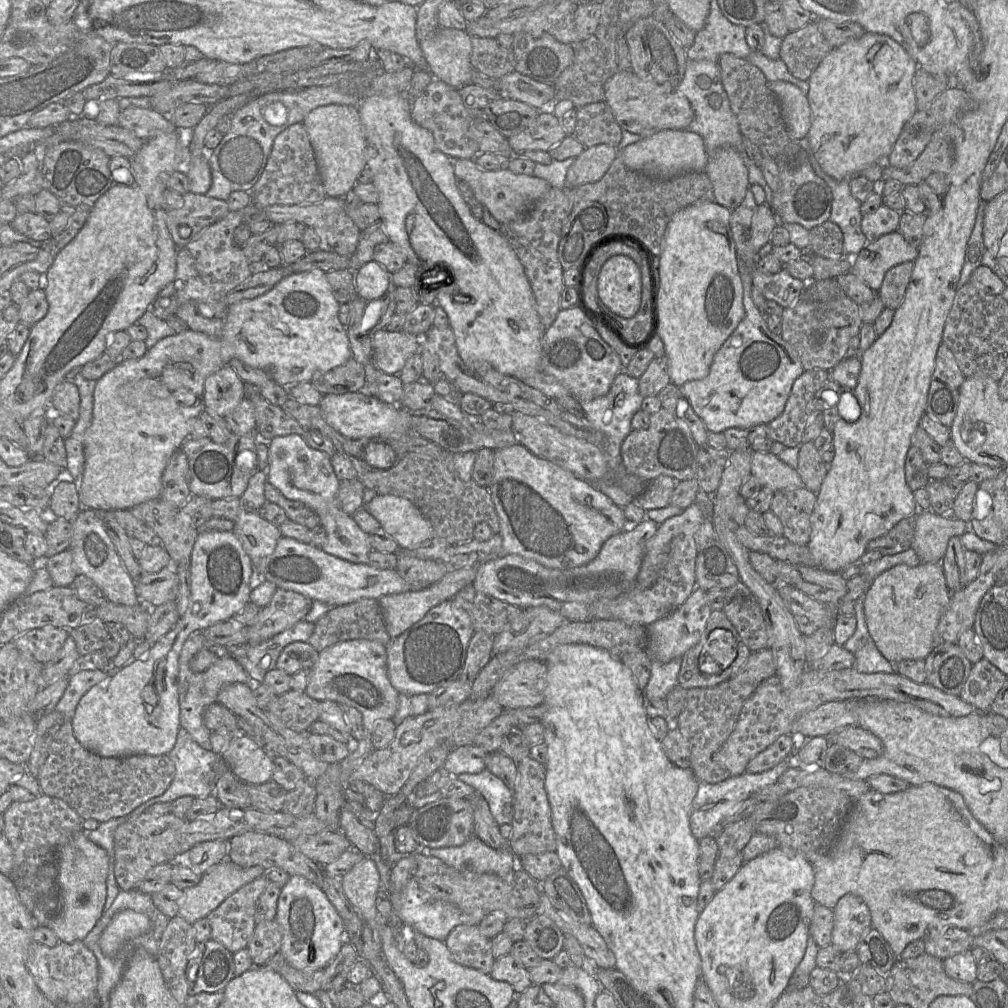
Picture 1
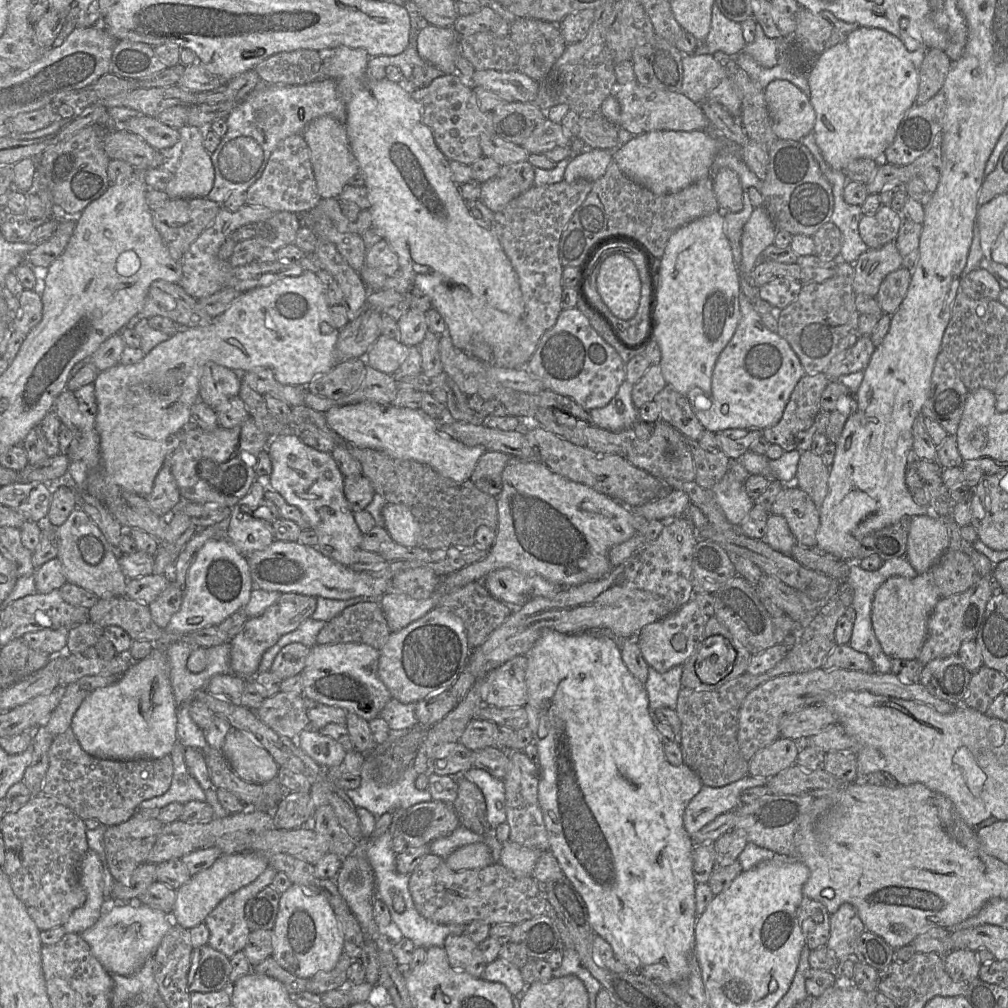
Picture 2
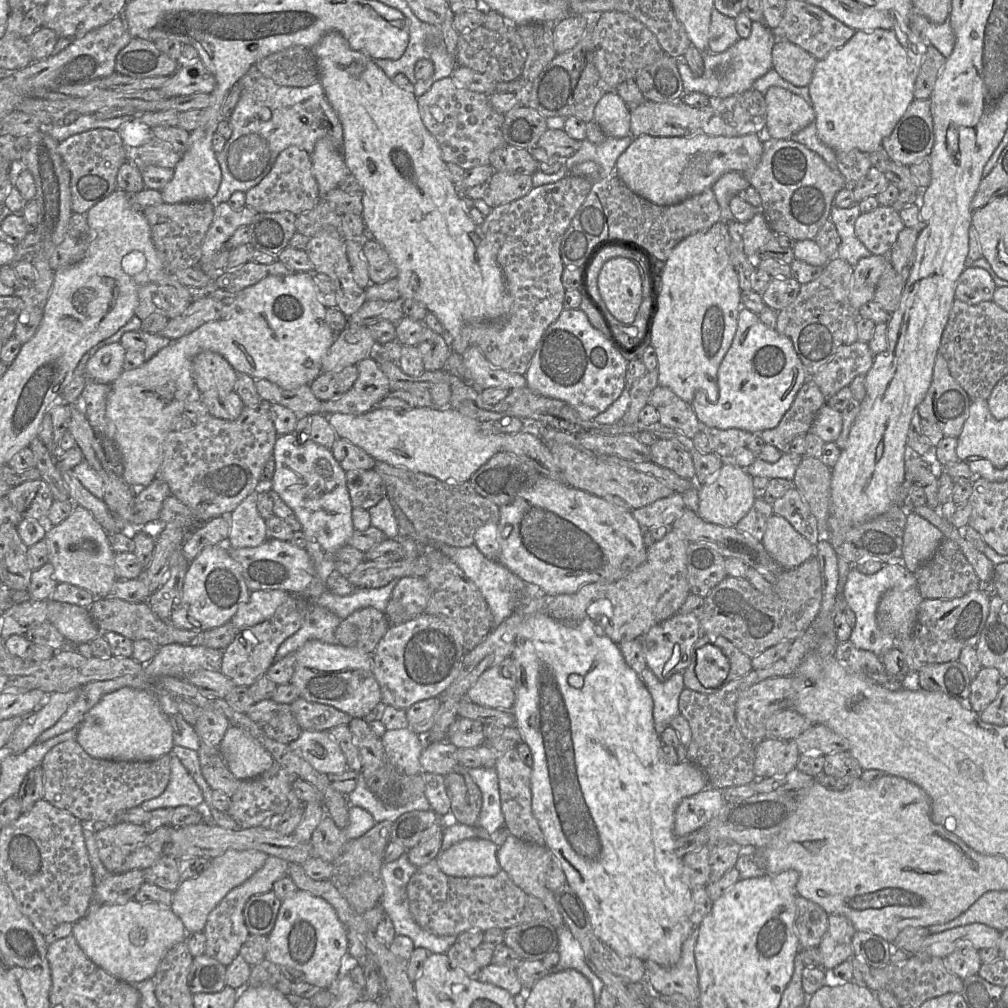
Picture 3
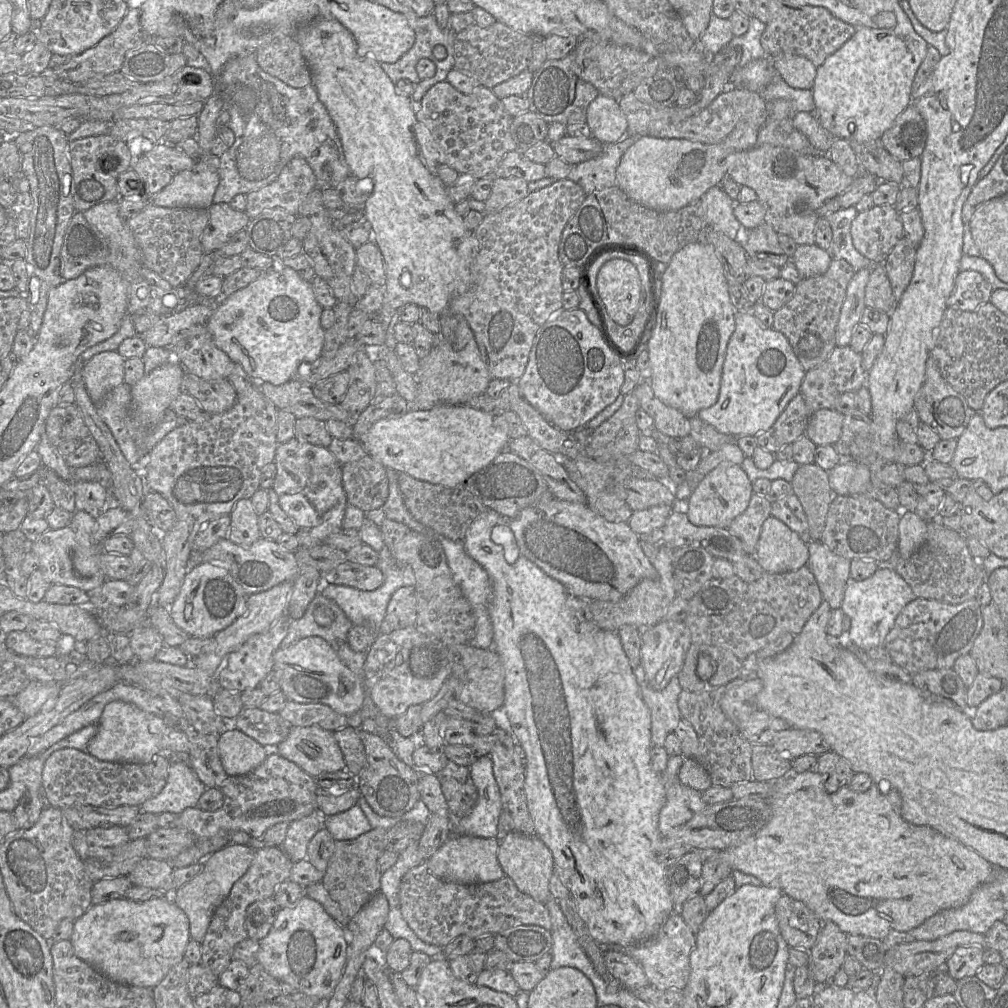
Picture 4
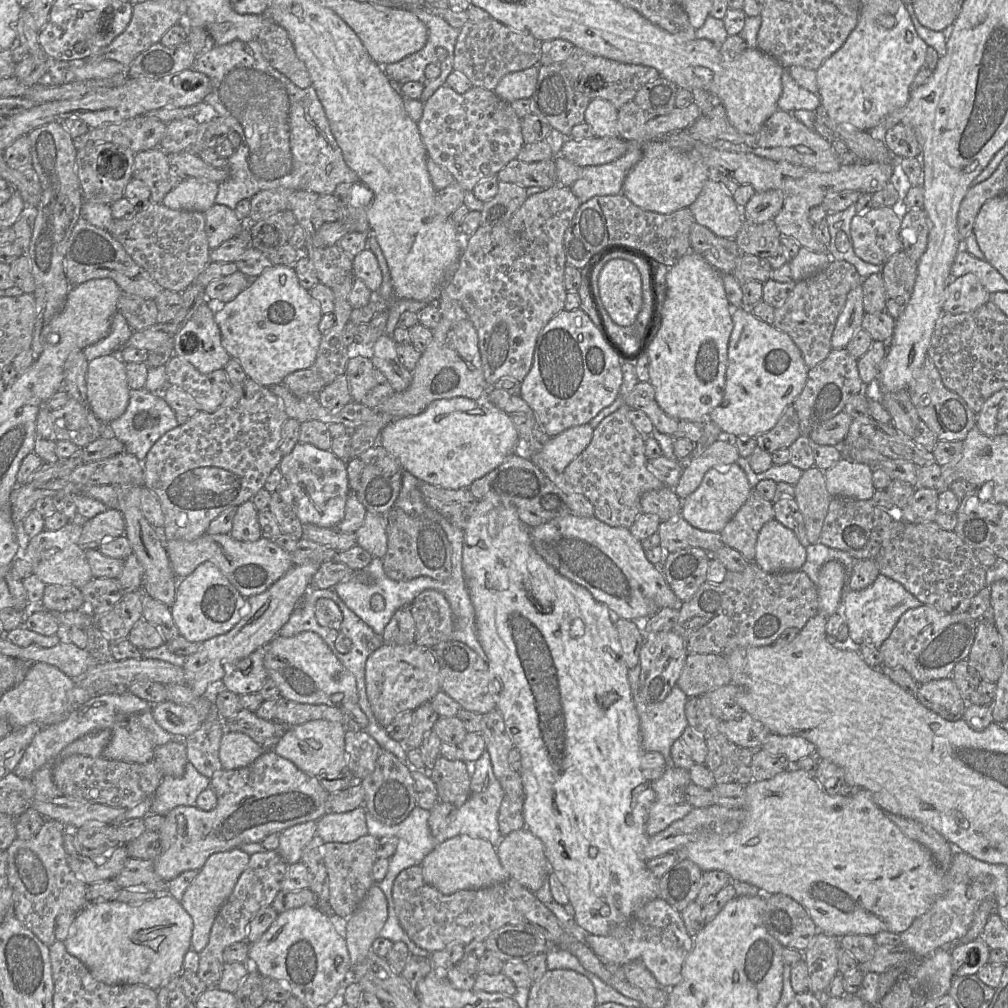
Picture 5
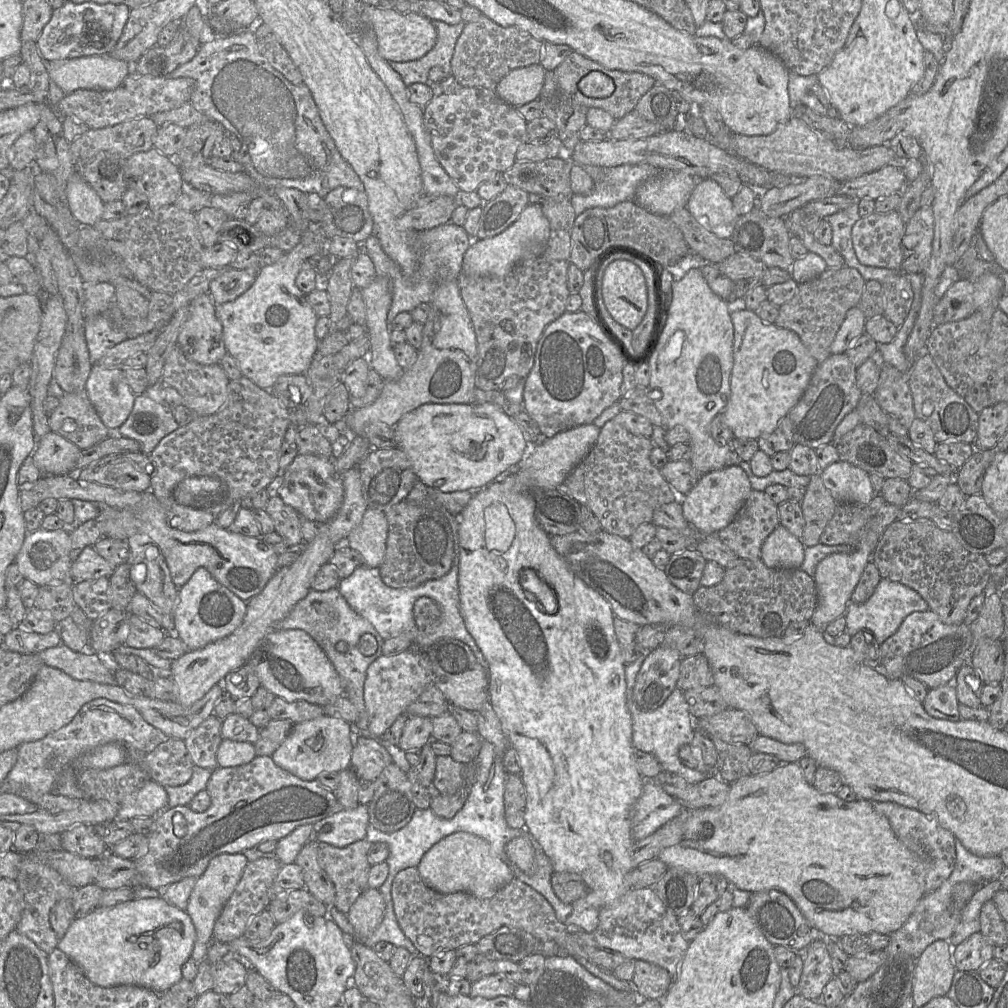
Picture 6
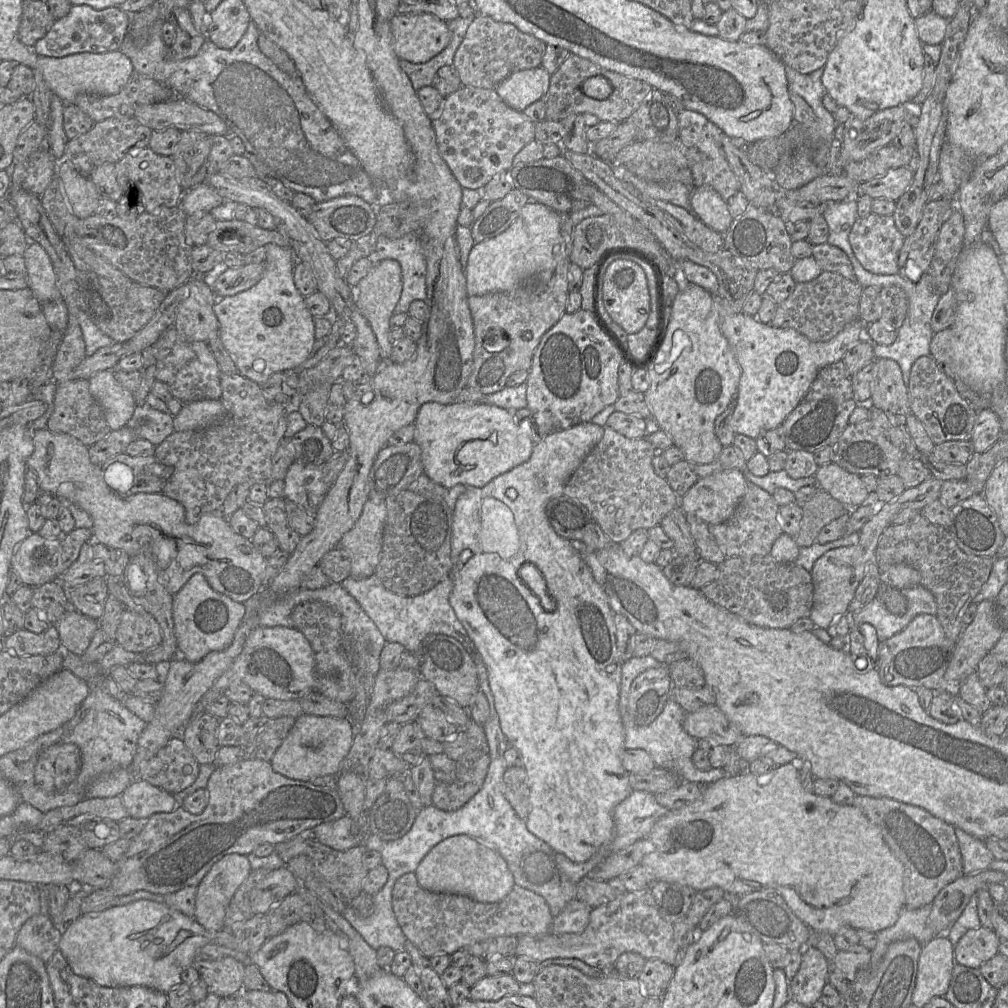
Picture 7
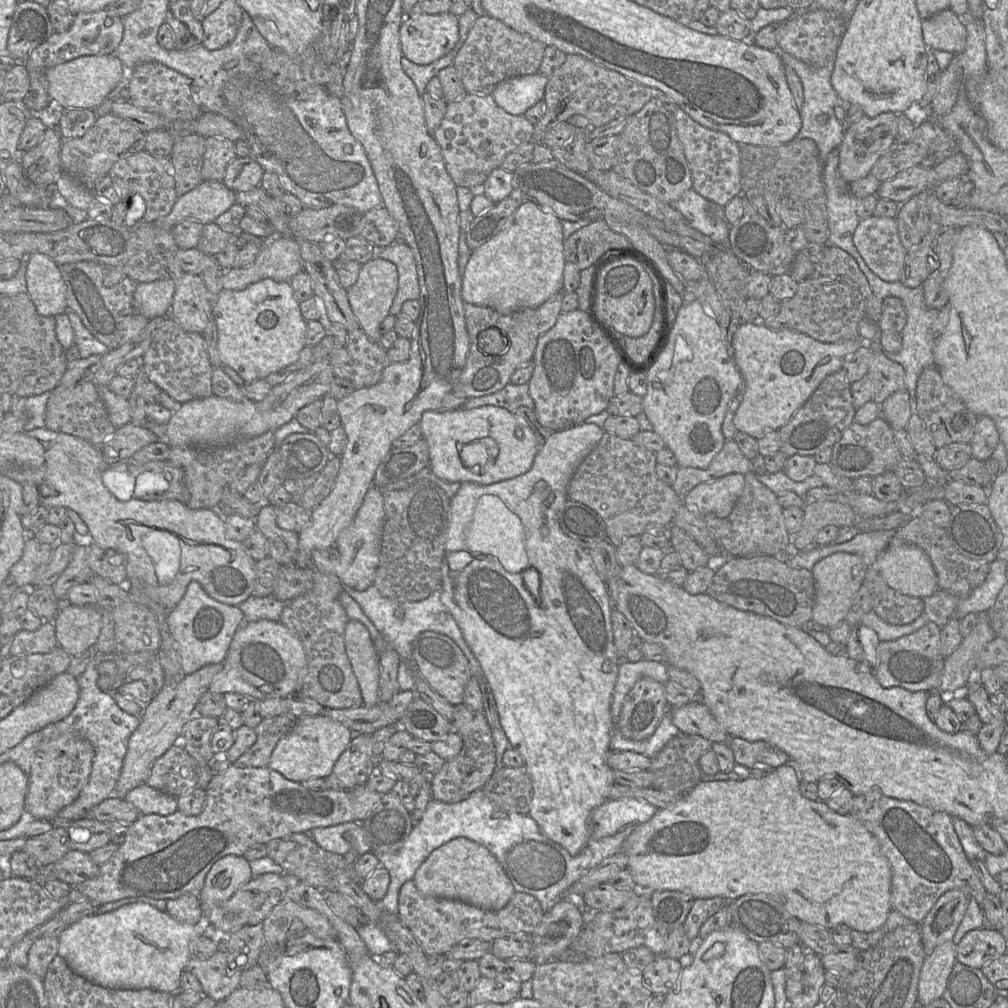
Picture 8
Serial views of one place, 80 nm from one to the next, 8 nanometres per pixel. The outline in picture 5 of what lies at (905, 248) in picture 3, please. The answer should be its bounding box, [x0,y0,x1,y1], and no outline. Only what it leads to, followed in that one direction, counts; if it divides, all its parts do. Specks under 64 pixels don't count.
[882,250,918,320]

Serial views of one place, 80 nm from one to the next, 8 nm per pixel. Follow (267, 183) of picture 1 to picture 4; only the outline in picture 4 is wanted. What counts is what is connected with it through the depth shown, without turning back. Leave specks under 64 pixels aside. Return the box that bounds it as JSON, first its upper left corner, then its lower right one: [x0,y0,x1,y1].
[246,156,316,219]

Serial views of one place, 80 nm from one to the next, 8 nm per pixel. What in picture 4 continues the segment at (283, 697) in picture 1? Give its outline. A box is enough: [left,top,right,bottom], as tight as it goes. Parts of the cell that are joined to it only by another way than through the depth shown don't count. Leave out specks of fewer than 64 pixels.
[226,707,291,749]

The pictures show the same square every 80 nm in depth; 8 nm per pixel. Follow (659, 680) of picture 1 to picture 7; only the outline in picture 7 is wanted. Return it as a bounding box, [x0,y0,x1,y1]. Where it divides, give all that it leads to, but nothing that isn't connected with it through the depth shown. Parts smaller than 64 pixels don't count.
[624,696,728,785]

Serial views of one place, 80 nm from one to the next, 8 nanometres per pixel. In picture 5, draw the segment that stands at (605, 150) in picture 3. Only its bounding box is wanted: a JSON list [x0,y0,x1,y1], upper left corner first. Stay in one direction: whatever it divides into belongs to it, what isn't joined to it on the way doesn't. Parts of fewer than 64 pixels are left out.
[570,142,646,204]

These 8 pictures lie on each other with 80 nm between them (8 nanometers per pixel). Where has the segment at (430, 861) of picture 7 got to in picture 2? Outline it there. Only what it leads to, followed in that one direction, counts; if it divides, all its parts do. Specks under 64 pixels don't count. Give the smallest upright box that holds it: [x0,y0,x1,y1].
[445,843,494,871]

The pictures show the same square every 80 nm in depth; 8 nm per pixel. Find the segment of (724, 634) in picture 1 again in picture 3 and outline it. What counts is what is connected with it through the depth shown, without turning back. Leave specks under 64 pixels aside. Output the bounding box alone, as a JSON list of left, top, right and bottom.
[695,643,729,687]

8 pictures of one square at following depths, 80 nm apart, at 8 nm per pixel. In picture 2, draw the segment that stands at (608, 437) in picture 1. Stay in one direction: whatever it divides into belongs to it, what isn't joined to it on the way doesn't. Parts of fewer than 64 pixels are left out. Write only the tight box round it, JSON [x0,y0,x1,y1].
[589,381,638,432]

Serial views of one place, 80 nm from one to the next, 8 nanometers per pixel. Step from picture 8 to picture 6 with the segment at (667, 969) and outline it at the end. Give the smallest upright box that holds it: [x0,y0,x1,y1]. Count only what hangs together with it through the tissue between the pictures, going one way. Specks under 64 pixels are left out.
[631,960,673,1000]

